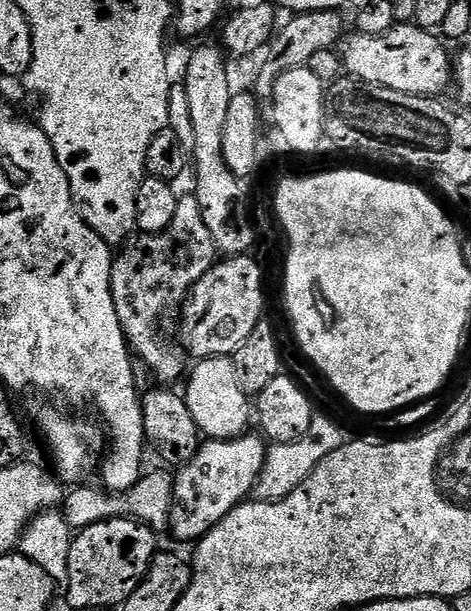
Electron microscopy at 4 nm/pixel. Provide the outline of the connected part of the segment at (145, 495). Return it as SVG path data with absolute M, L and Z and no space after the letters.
M164 470L143 473L138 484L128 490L107 491L103 488L97 487L96 489L88 486L89 484L73 487L71 489L73 491L70 490L65 495L60 511L57 509L45 510L28 523L19 541L20 552L51 576L53 583L67 583L69 554L74 537L73 530L81 530L89 527L90 524L104 522L106 519L130 517L135 521L142 522L147 519L145 518L146 514L167 515L168 509L172 505L174 476L171 471Z

